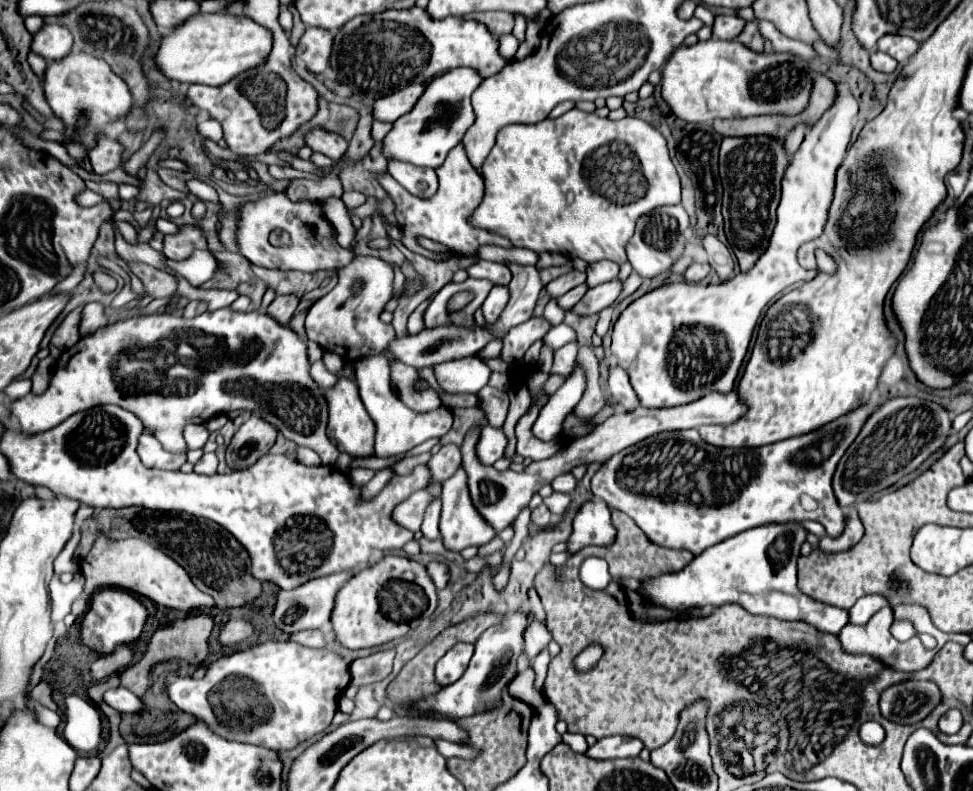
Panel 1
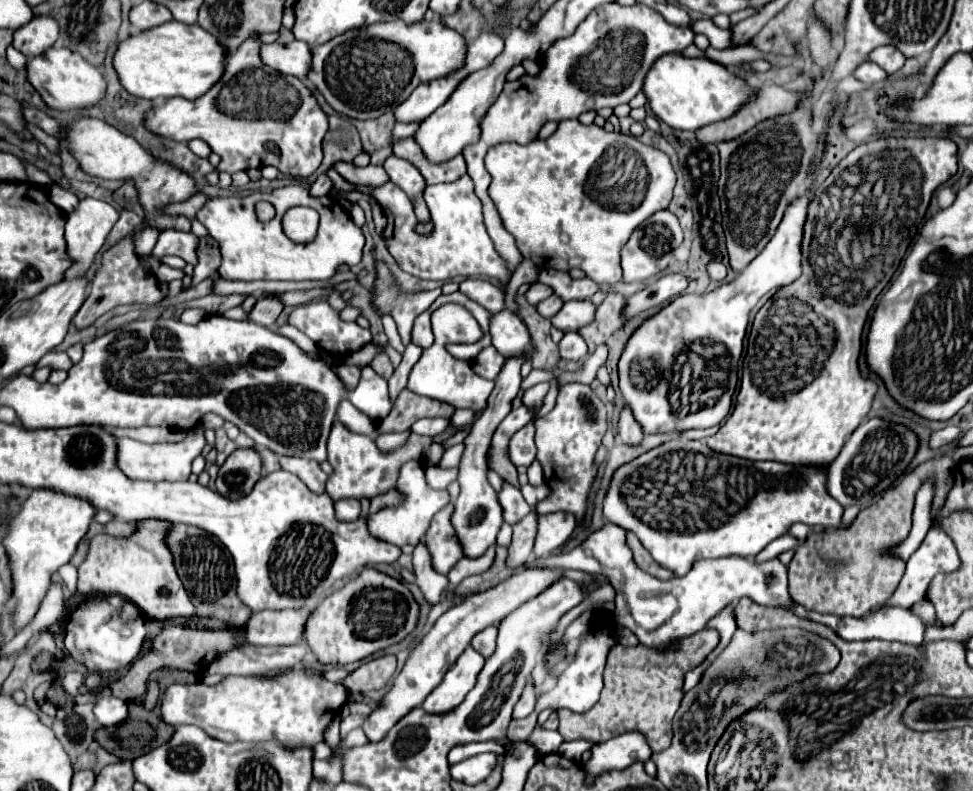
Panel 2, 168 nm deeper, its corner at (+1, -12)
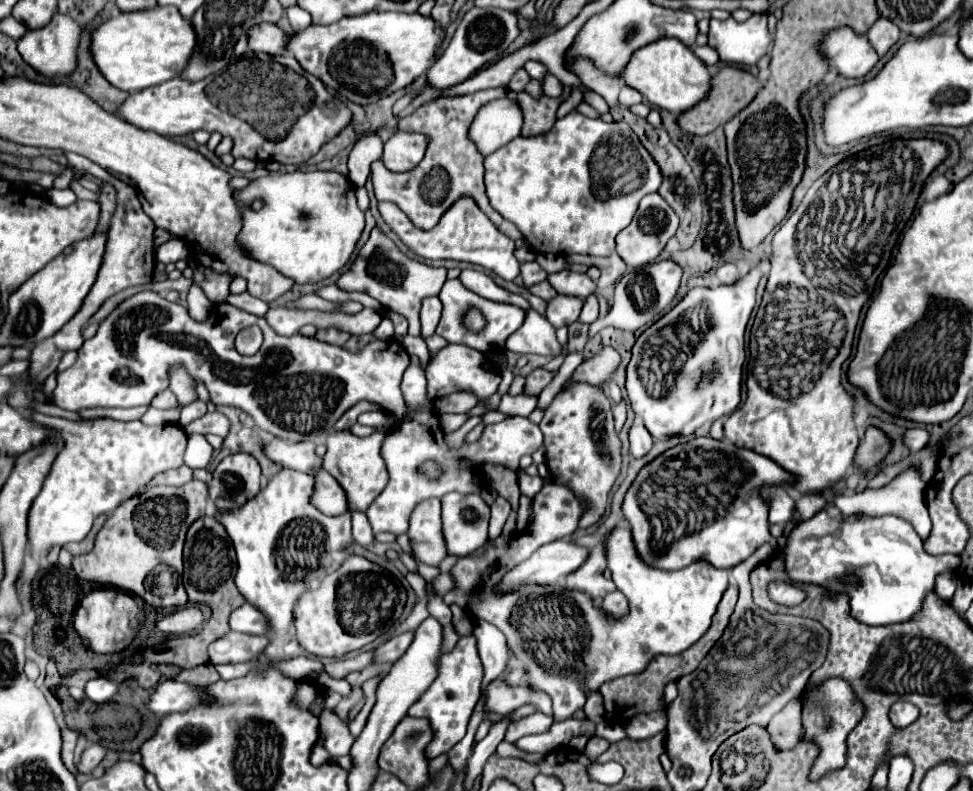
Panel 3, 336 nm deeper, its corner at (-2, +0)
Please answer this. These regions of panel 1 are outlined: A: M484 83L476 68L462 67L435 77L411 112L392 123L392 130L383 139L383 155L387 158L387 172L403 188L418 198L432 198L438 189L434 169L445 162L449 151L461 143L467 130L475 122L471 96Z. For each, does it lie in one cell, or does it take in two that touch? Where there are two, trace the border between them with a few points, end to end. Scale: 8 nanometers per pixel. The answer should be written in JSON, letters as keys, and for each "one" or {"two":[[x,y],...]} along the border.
{"A":{"two":[[387,159],[394,157],[433,169]]}}

